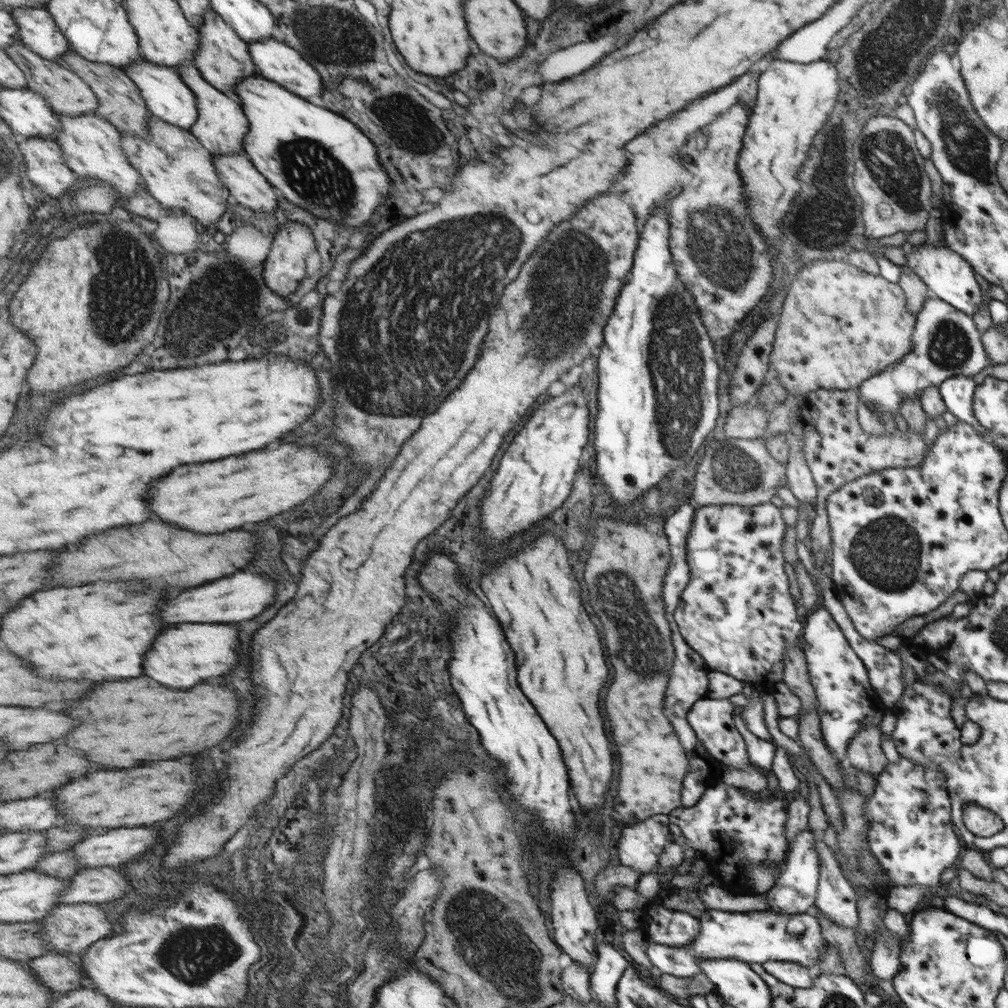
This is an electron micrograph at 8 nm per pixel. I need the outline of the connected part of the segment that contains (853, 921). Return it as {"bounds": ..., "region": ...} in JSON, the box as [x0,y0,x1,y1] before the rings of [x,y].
{"bounds":[814,840,858,928],"region":[[[821,840],[814,842],[818,860],[818,883],[814,905],[831,924],[843,928],[855,928],[858,925],[856,894],[854,887],[845,878],[830,848]]]}

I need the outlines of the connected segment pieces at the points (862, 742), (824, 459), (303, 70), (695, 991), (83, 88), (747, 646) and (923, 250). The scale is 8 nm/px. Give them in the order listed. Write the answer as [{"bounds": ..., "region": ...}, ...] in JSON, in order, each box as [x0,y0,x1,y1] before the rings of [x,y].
[{"bounds":[846,725,887,778],"region":[[[879,725],[860,730],[848,745],[846,765],[869,772],[873,778],[883,772],[887,758],[883,751],[883,741],[879,737]]]},{"bounds":[799,389,948,556],"region":[[[817,389],[801,399],[799,412],[802,414],[799,425],[804,428],[803,452],[807,468],[816,486],[816,497],[810,508],[806,544],[812,553],[820,550],[829,556],[832,538],[827,526],[827,498],[841,486],[855,481],[869,473],[893,467],[912,467],[921,464],[929,448],[935,444],[939,434],[948,426],[941,417],[926,417],[921,433],[907,429],[903,433],[895,429],[892,433],[867,436],[857,423],[857,389],[825,390]]]},{"bounds":[249,37,323,100],"region":[[[277,37],[249,43],[252,59],[256,63],[259,74],[266,79],[279,83],[295,94],[301,94],[303,98],[308,100],[309,96],[319,96],[323,92],[321,74],[297,50],[293,50],[291,46],[287,46],[283,42],[277,42],[275,38]]]},{"bounds":[658,972,714,999],"region":[[[702,972],[685,978],[662,973],[658,979],[660,989],[667,991],[675,998],[686,999],[692,995],[705,995],[714,989],[713,984],[707,980]]]},{"bounds":[4,41,100,117],"region":[[[17,41],[9,48],[5,48],[4,51],[27,74],[28,88],[44,95],[57,114],[76,117],[82,114],[95,113],[100,108],[100,99],[92,86],[89,86],[89,83],[76,72],[71,72],[68,66],[46,59],[29,48],[23,41]]]},{"bounds":[673,502,805,695],"region":[[[764,502],[755,506],[743,506],[741,504],[709,504],[699,506],[697,518],[693,517],[693,530],[689,531],[689,546],[685,546],[686,559],[689,567],[689,578],[685,588],[681,591],[679,604],[673,613],[675,624],[680,632],[681,638],[687,646],[696,651],[712,671],[727,674],[740,681],[752,684],[759,694],[771,695],[783,685],[784,658],[789,646],[797,646],[804,642],[805,619],[797,604],[797,598],[793,598],[793,586],[789,586],[789,563],[782,553],[781,541],[785,528],[789,528],[781,518],[781,507],[775,506],[773,502]]]},{"bounds":[903,241,984,316],"region":[[[927,241],[918,248],[909,248],[905,245],[903,249],[905,249],[906,265],[919,275],[921,282],[924,282],[924,285],[929,287],[930,292],[936,298],[947,302],[955,310],[969,316],[975,314],[984,305],[978,277],[972,266],[969,266],[969,263],[965,262],[965,259],[961,258],[960,254],[946,247],[937,248],[937,246],[933,246],[931,242]]]}]

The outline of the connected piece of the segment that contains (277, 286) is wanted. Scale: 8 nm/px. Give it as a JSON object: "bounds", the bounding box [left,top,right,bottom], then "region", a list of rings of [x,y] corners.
{"bounds":[264,221,317,297],"region":[[[287,221],[285,226],[281,226],[281,230],[275,232],[273,248],[264,261],[265,280],[269,283],[269,288],[275,293],[287,297],[297,290],[299,282],[307,276],[307,258],[314,252],[317,252],[317,244],[315,244],[315,236],[311,232],[309,226],[303,223]]]}

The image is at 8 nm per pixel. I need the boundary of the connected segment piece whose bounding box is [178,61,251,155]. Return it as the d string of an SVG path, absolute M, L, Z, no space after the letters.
M187 61L178 68L183 79L195 91L200 109L200 116L191 131L215 155L245 154L244 140L251 128L244 107L236 99L229 98L224 91L208 81L197 68L195 61Z

